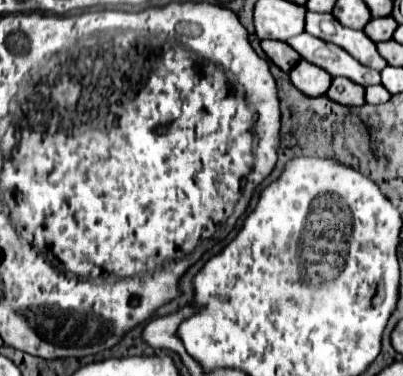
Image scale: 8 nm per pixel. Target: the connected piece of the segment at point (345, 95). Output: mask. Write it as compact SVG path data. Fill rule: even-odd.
M333 79L327 91L327 97L341 105L363 105L365 103L365 89L349 79Z

